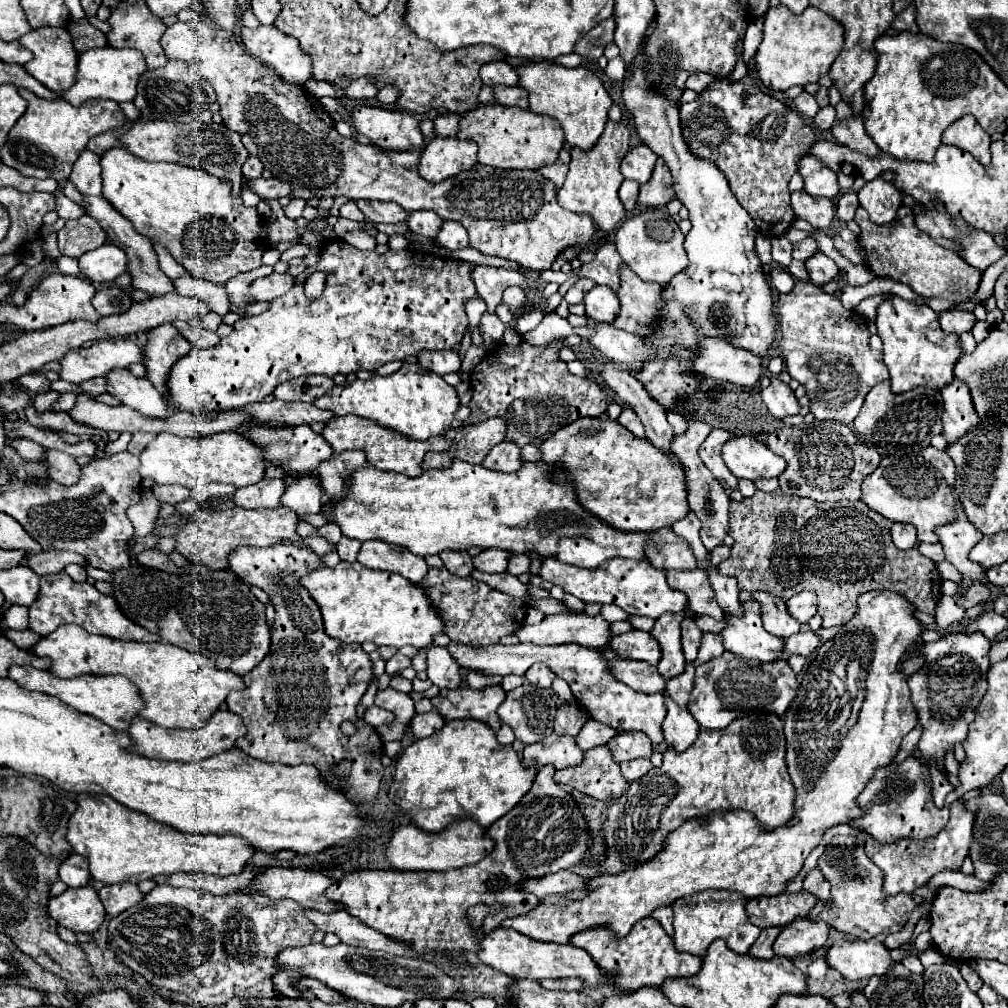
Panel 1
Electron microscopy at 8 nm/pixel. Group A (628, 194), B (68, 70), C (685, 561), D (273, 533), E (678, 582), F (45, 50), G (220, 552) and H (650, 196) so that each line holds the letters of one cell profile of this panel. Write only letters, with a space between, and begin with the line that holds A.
A
B F
C
D G
E
H

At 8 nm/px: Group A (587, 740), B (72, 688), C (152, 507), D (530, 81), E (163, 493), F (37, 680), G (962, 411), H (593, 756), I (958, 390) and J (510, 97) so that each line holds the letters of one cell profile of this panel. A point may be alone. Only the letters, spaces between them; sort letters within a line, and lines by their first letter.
A
B F
C
D
E
G I
H
J

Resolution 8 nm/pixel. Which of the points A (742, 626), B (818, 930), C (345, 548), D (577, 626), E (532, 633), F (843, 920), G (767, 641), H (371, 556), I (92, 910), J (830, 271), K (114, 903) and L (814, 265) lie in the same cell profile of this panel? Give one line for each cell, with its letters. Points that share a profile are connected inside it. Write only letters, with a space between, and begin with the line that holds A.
A G
B
C
D E
F
H
I
J L
K

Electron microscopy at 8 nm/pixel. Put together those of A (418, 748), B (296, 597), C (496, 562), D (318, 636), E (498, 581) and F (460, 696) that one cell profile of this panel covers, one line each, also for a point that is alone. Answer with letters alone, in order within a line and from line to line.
A
B D
C
E
F

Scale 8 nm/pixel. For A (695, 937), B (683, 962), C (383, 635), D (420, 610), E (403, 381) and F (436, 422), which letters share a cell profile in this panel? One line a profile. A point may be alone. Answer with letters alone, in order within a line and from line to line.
A
B
C D
E F

